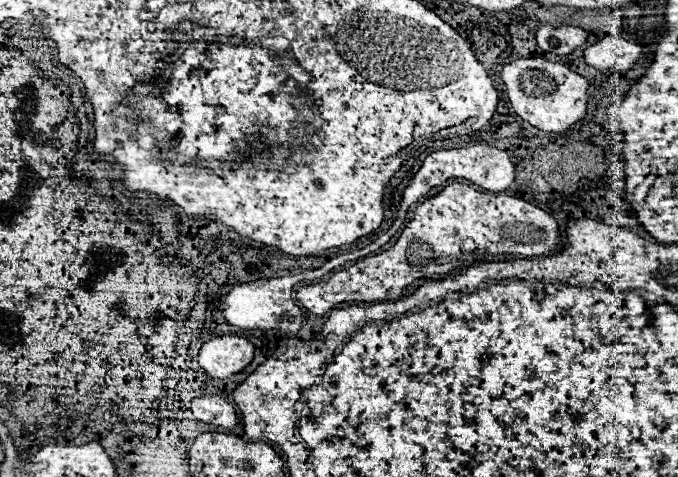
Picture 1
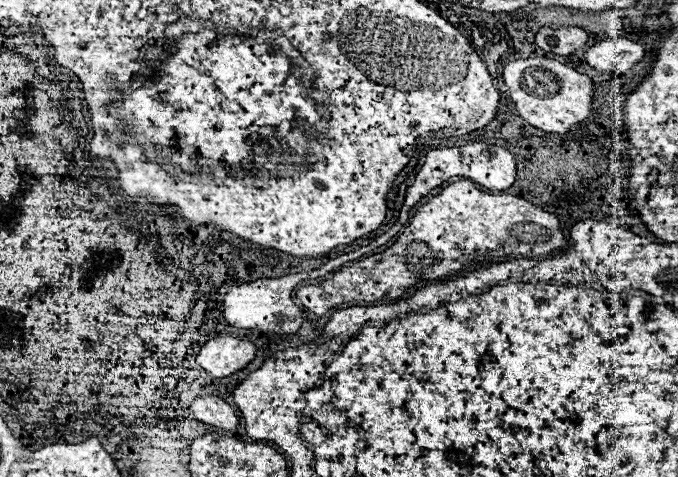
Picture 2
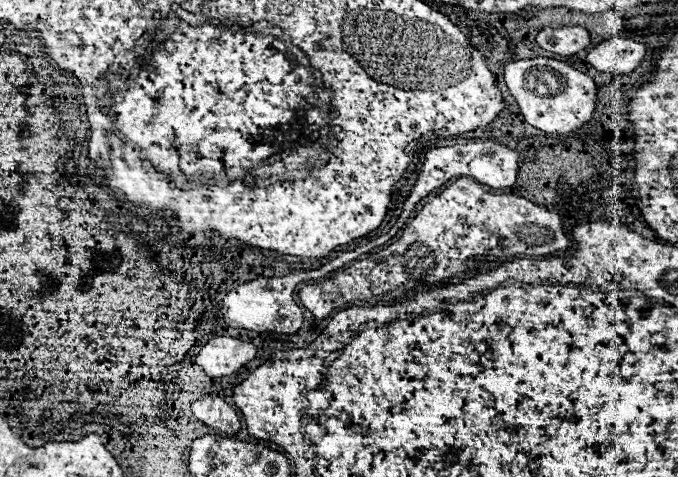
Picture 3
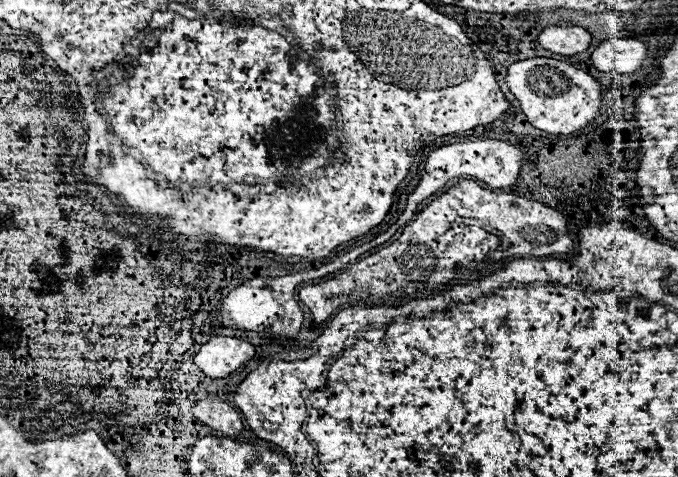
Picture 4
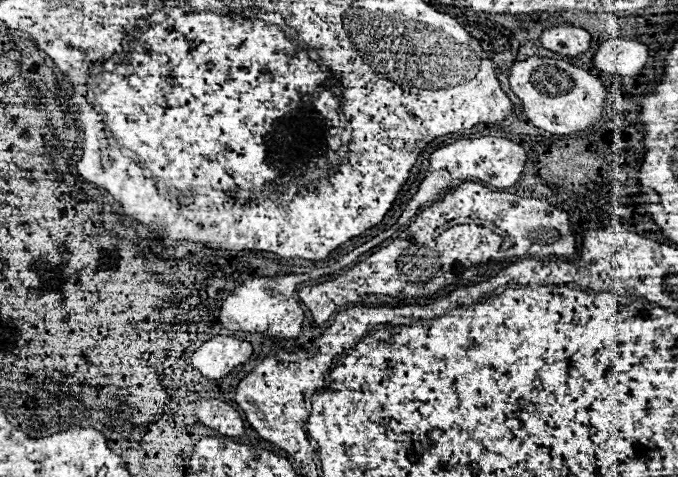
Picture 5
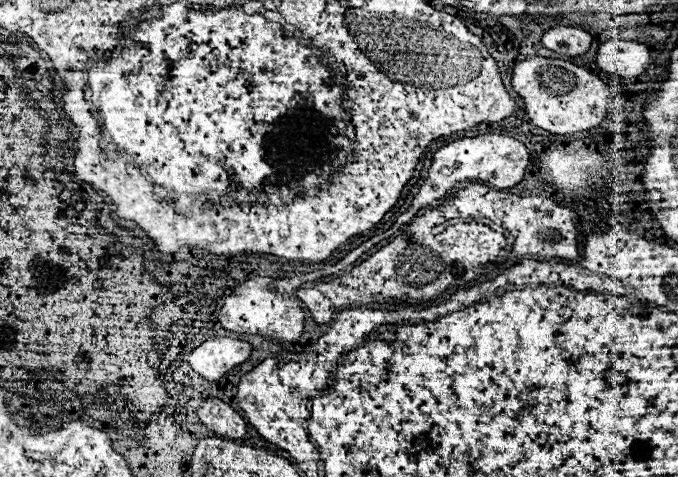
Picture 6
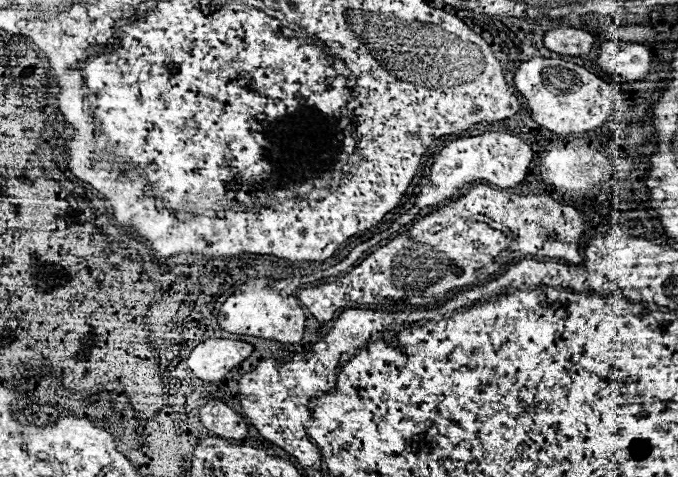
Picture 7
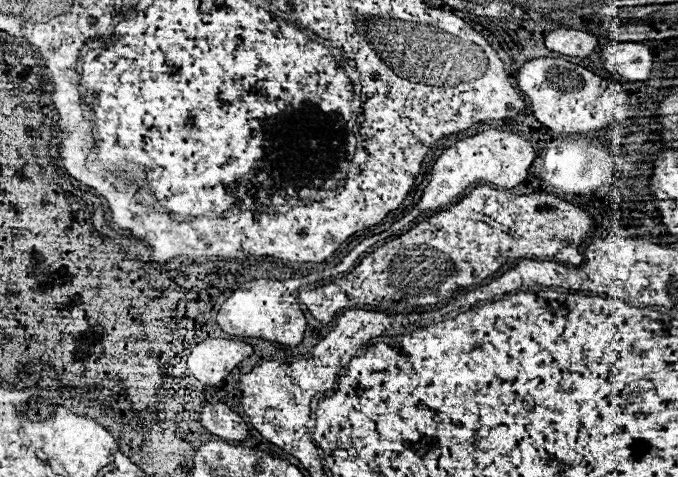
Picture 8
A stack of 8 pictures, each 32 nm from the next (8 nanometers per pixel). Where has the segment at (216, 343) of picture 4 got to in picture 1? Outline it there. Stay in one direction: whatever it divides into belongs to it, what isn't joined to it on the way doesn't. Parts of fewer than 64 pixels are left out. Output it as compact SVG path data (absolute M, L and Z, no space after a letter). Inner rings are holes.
M218 336L202 344L198 362L212 378L230 378L246 370L254 360L255 347L238 336Z

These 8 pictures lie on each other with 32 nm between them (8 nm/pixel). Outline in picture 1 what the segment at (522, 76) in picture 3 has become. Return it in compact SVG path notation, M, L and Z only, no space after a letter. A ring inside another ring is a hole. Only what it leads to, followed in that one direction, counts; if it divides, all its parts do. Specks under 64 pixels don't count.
M520 58L506 64L500 78L506 84L508 100L516 114L538 130L564 132L568 126L586 116L588 80L558 62L546 58Z

